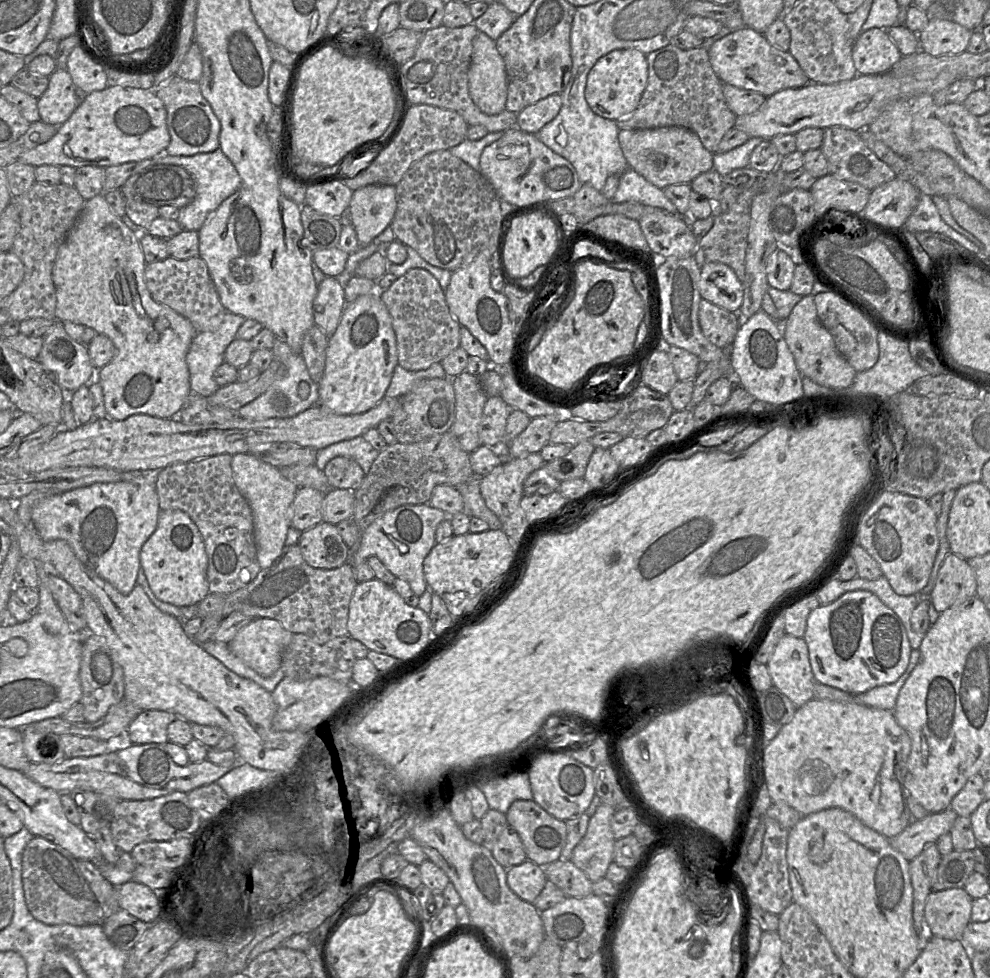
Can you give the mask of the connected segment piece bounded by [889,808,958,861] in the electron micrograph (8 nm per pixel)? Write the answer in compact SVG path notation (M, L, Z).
M951 808L930 813L911 823L897 836L889 839L894 849L908 861L916 858L930 842L936 842L940 836L950 832L958 814Z

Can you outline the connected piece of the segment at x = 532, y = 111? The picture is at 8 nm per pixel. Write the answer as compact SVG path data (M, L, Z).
M560 94L549 95L517 113L516 127L526 133L536 134L558 115L561 106Z

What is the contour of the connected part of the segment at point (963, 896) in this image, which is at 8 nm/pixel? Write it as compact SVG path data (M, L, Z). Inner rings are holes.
M964 888L932 890L924 908L928 935L961 939L965 927L971 922L973 900Z

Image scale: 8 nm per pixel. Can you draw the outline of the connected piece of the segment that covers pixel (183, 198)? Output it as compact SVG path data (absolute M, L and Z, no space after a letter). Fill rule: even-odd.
M151 165L130 176L119 189L126 200L134 200L157 207L175 206L179 209L190 204L195 198L195 183L191 175L176 165Z

